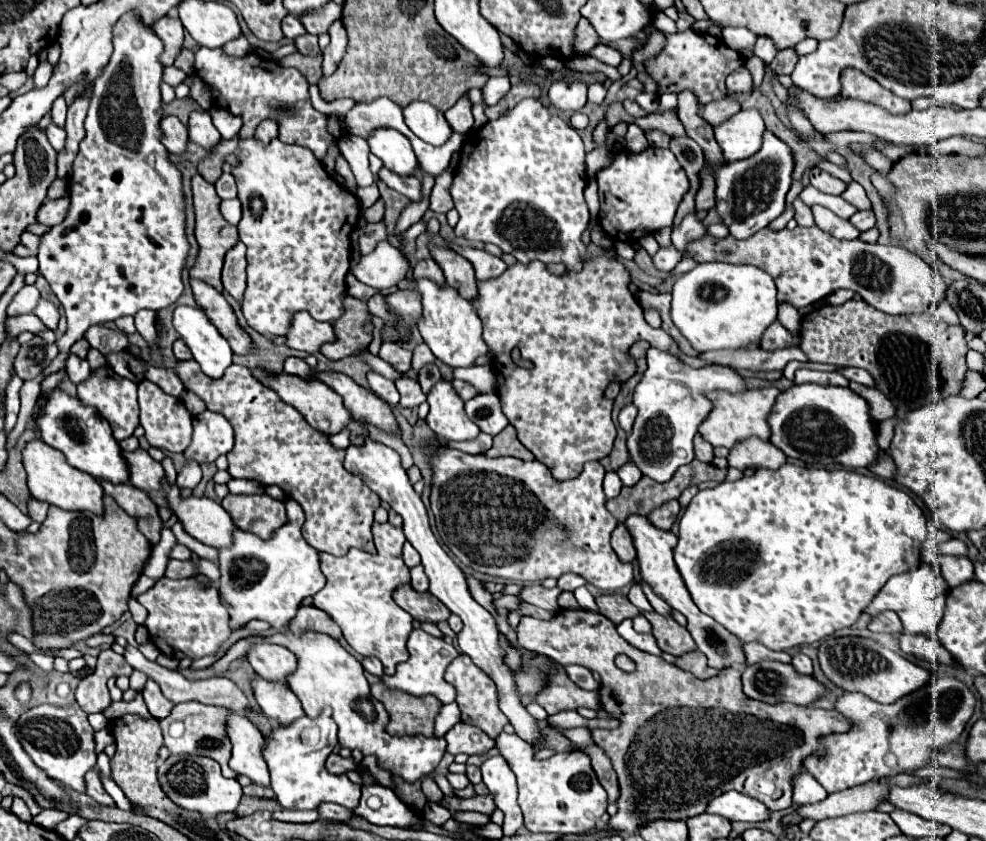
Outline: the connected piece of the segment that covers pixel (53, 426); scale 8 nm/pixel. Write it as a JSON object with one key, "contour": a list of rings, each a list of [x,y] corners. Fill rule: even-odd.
{"contour":[[[61,388],[53,390],[53,394],[45,400],[45,410],[41,412],[41,418],[37,418],[37,430],[45,444],[61,450],[73,468],[83,470],[97,480],[109,480],[113,484],[129,480],[129,470],[121,456],[121,448],[109,430],[109,422],[105,422],[97,410],[81,404],[75,396],[69,396]]]}

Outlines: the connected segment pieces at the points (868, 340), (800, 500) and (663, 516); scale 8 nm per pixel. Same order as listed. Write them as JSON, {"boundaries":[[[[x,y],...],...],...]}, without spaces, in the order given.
{"boundaries":[[[[853,298],[841,306],[825,304],[803,318],[801,324],[801,346],[799,346],[811,362],[825,362],[835,366],[855,366],[871,372],[877,382],[877,388],[893,402],[897,412],[909,412],[939,398],[947,398],[959,394],[967,364],[967,342],[963,326],[951,326],[933,314],[903,314],[891,316],[875,310],[861,298]]],[[[786,463],[779,470],[759,468],[753,476],[743,476],[737,482],[721,482],[715,488],[701,490],[691,500],[679,522],[679,544],[675,548],[675,564],[697,608],[701,608],[707,616],[715,618],[731,634],[741,638],[741,642],[759,642],[769,646],[771,650],[789,650],[801,644],[819,642],[821,638],[831,636],[833,632],[845,626],[853,626],[859,614],[869,606],[869,602],[877,596],[877,592],[885,586],[885,582],[891,576],[915,570],[921,564],[921,546],[925,534],[927,534],[925,514],[903,490],[879,482],[875,478],[861,476],[853,470],[801,467]]],[[[669,500],[663,508],[653,510],[653,512],[647,516],[647,520],[649,520],[653,526],[657,526],[659,530],[671,530],[673,522],[675,522],[677,516],[679,516],[679,510],[681,510],[679,502],[677,502],[677,500]]]]}

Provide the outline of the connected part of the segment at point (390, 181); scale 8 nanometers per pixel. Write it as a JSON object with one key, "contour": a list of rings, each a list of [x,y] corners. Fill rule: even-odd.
{"contour":[[[381,168],[381,170],[377,172],[377,178],[379,178],[381,182],[385,182],[389,188],[393,188],[393,190],[401,192],[403,196],[407,196],[409,200],[419,200],[419,198],[421,198],[421,182],[419,182],[419,178],[415,178],[415,176],[405,178],[405,176],[393,174],[391,170]]]}

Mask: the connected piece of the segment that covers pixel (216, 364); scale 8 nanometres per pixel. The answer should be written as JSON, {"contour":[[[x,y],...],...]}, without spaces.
{"contour":[[[177,306],[173,326],[209,378],[221,378],[231,366],[231,348],[199,306]]]}

